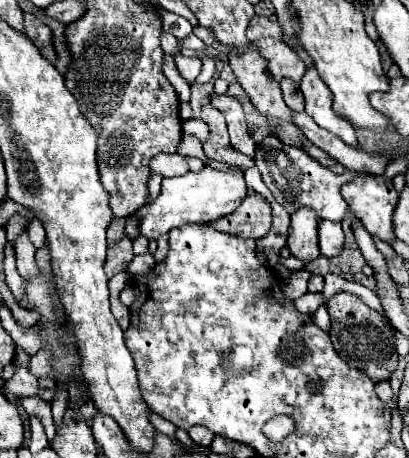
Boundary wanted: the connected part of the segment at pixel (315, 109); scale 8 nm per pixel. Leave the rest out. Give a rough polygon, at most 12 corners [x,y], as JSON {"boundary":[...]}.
{"boundary":[[317,70],[305,72],[299,90],[305,112],[345,144],[355,130],[331,108],[333,94]]}

